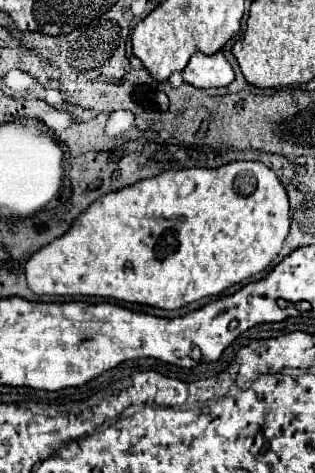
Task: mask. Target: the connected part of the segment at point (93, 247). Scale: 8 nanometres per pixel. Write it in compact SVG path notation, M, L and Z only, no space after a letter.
M235 161L223 167L217 167L217 169L193 167L193 169L183 169L183 171L161 173L157 177L151 177L149 181L139 181L137 185L131 185L129 189L119 189L117 193L111 193L109 197L101 197L101 201L95 201L79 215L79 219L71 225L71 229L63 237L51 241L49 245L33 253L25 265L25 273L27 273L29 289L35 295L65 295L65 297L67 295L69 297L91 295L91 297L111 297L111 299L119 299L127 303L151 305L159 309L179 309L203 297L217 297L225 289L263 273L279 257L287 233L289 233L289 197L279 177L269 167L265 167L263 163L255 163L255 161Z

